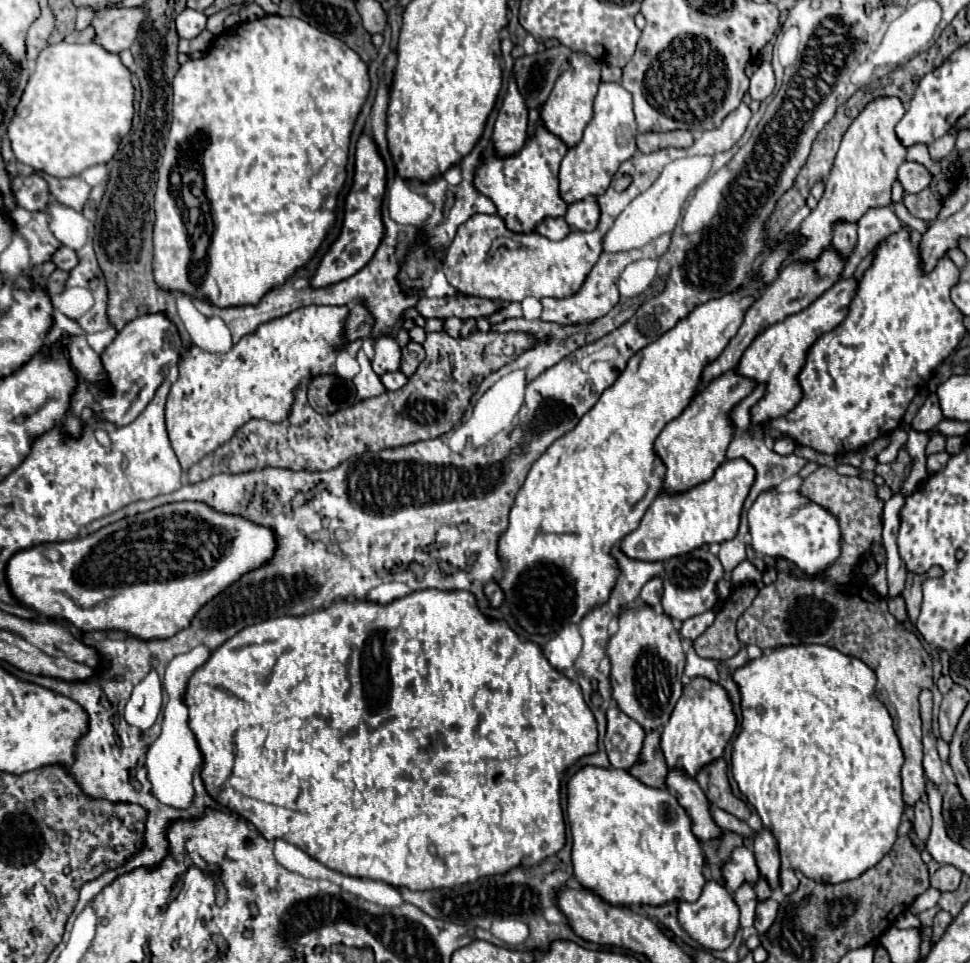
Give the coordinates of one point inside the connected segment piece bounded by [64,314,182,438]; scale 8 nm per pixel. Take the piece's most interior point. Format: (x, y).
(136, 363)

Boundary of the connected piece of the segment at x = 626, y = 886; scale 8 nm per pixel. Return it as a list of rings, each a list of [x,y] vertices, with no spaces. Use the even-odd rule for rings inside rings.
[[[582,766],[566,784],[568,824],[572,832],[572,866],[576,880],[610,904],[664,904],[670,900],[694,902],[704,886],[704,854],[690,830],[686,810],[662,788],[650,788],[628,770]]]

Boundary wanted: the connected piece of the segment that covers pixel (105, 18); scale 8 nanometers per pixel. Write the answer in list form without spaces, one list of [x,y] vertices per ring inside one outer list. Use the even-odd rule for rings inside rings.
[[[142,6],[136,8],[110,8],[98,12],[92,18],[92,26],[96,28],[96,44],[102,44],[106,50],[120,54],[130,48],[142,22],[146,20],[146,10]]]

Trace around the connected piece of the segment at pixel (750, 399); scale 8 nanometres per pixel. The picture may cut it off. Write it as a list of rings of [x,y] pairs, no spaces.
[[[758,384],[750,396],[746,396],[742,402],[738,402],[738,406],[734,406],[734,410],[730,412],[730,420],[736,430],[744,432],[750,430],[750,410],[764,394],[766,394],[766,384]]]

